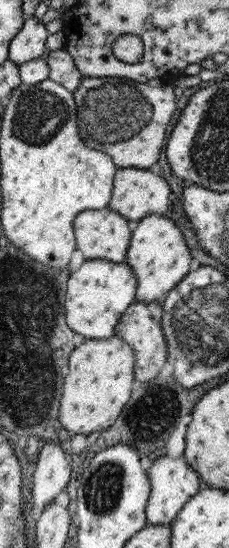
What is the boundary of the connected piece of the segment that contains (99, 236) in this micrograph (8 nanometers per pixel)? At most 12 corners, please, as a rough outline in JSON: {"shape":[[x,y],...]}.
{"shape":[[107,206],[73,218],[84,260],[121,263],[131,224]]}

